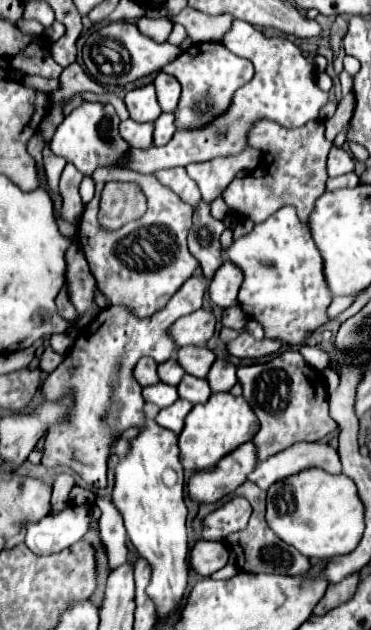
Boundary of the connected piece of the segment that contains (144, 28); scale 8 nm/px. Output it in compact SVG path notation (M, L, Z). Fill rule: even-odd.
M141 17L135 23L137 23L137 27L139 27L139 31L143 35L151 37L157 43L165 43L167 37L169 37L169 33L171 33L171 29L173 29L173 25L169 23L169 19L161 19L161 17L157 17L157 19Z

